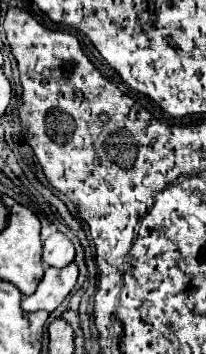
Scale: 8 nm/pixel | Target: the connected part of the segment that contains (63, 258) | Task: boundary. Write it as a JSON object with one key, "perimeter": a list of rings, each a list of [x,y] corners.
{"perimeter":[[[54,233],[44,241],[42,261],[46,267],[66,267],[74,261],[74,245],[62,233]]]}

